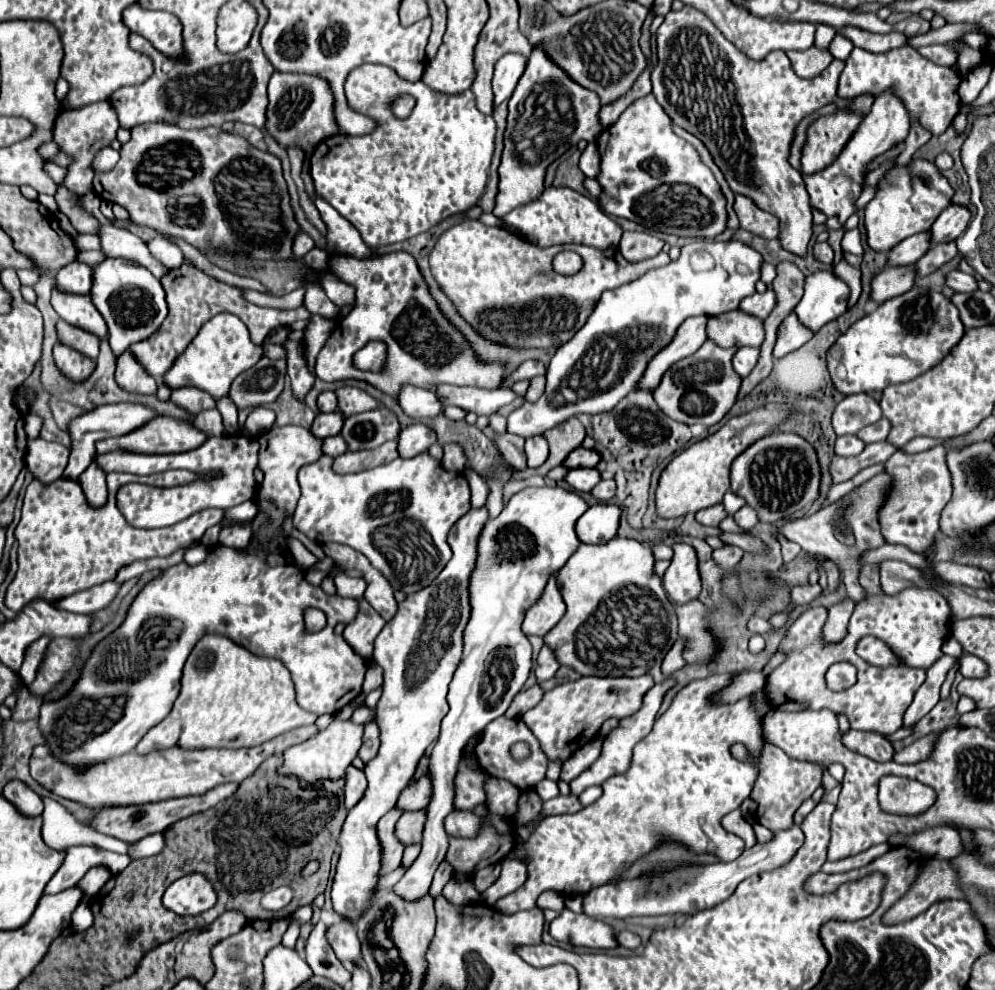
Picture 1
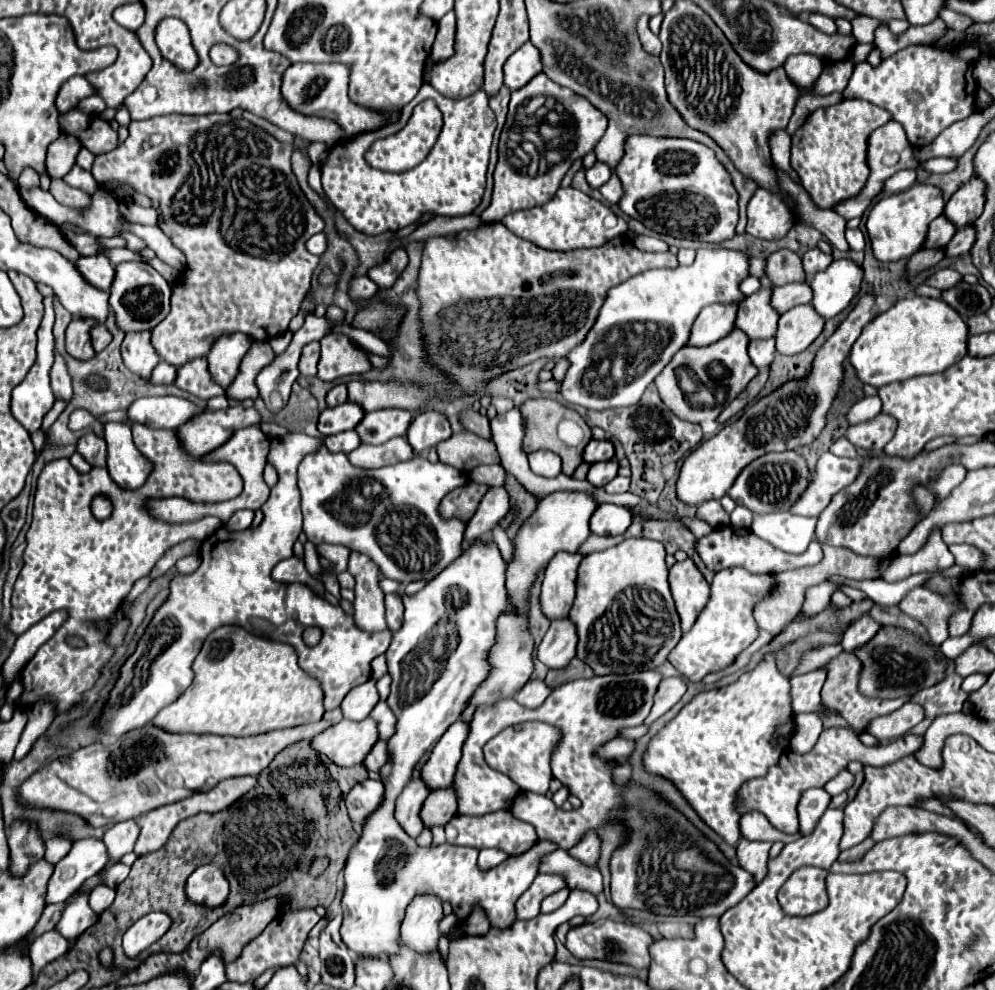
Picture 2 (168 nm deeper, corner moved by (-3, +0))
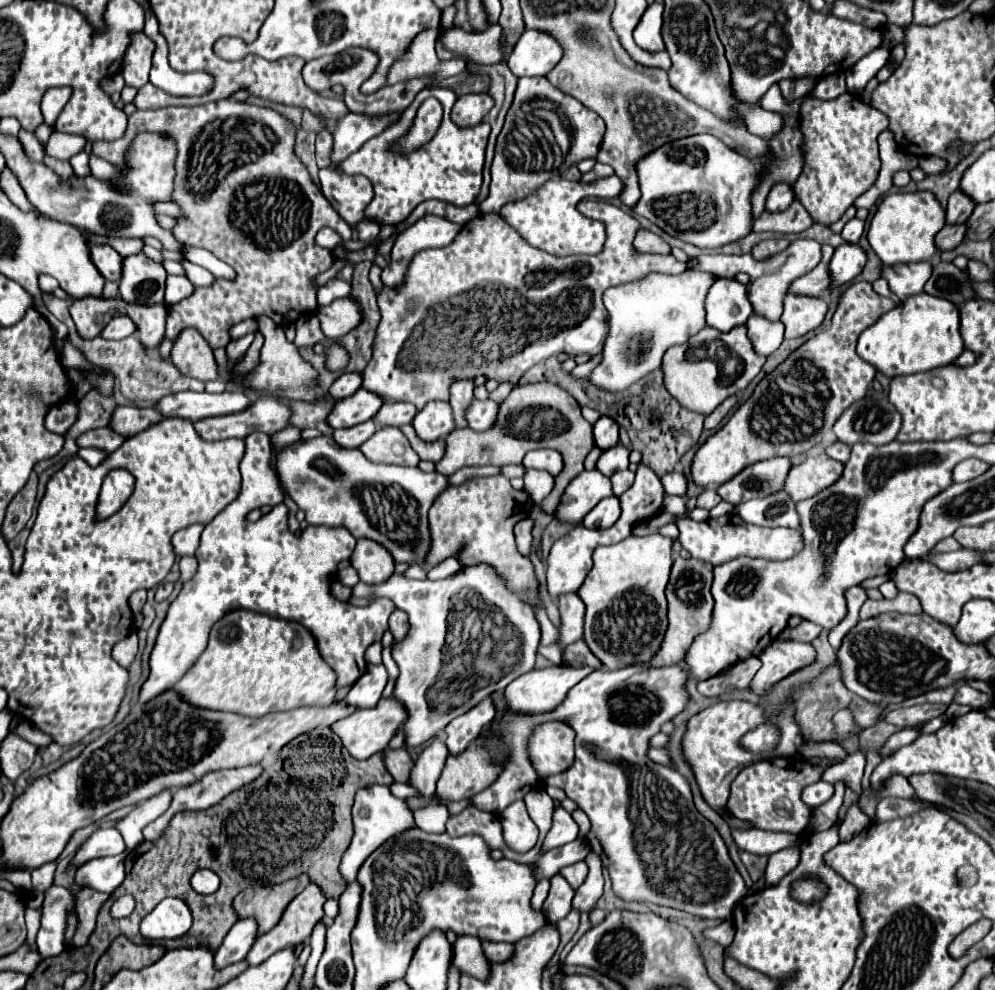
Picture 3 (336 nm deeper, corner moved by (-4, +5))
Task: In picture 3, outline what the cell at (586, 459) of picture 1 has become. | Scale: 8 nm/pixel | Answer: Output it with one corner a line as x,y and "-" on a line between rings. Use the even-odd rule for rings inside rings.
601,417
595,427
593,427
593,437
595,437
595,445
599,449
611,449
613,445
619,443
619,427
613,419
609,417

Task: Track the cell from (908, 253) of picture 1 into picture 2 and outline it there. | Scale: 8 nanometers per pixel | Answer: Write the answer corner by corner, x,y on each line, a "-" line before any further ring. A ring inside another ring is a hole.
942,214
942,216
938,216
930,224
930,230
928,230
928,236
926,236
924,246
926,248
944,248
952,240
952,234
954,232
956,232
956,226

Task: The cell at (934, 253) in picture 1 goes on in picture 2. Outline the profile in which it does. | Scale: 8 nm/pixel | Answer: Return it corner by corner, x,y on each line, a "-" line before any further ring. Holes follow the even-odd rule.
970,224
966,228
960,228
960,230
956,230
954,238
946,246
946,256
956,258
956,256
962,256
962,254
968,254
974,242
976,242
976,228
974,228
974,224

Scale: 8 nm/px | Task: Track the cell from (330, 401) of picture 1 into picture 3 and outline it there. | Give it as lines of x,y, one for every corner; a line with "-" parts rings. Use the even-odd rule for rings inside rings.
343,373
331,387
329,387
329,395
333,401
345,399
349,395
353,395
357,389
361,387
361,375
359,373

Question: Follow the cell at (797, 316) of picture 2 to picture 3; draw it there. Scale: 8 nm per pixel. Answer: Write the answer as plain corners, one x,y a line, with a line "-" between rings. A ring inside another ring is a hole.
787,295
781,323
785,325
785,339
797,339
817,329
827,315
827,303
821,297

